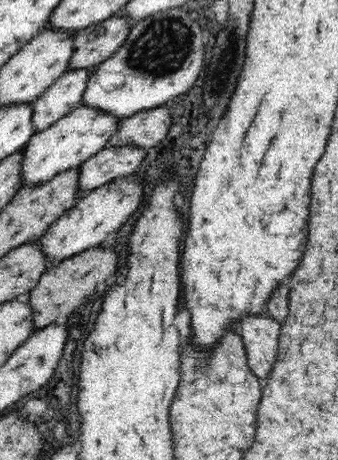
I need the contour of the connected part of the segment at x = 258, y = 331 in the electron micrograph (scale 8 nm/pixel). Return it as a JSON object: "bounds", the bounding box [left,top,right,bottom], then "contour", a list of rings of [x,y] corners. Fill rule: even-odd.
{"bounds":[239,316,281,382],"contour":[[[245,316],[247,320],[241,324],[239,336],[245,346],[247,364],[251,372],[265,382],[275,366],[277,354],[279,354],[279,334],[281,324],[277,324],[271,318],[259,318],[259,316]]]}

